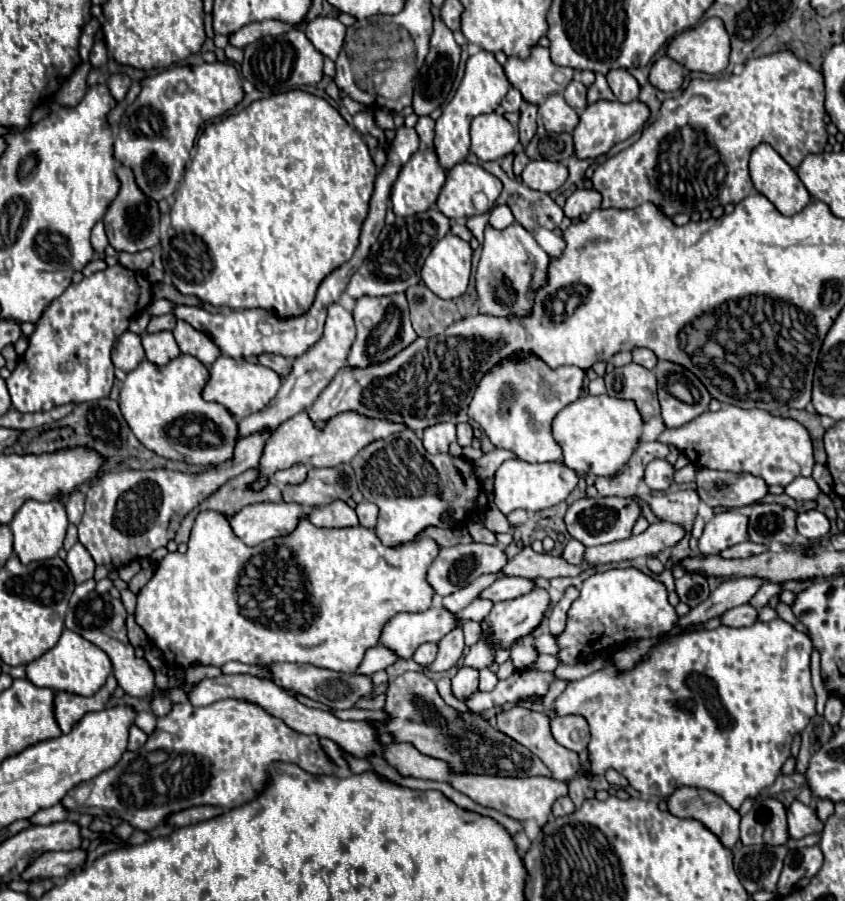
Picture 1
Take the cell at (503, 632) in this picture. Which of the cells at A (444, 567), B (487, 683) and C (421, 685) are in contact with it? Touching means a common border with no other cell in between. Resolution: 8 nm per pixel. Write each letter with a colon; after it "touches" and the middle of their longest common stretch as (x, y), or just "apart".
A: apart
B: apart
C: apart

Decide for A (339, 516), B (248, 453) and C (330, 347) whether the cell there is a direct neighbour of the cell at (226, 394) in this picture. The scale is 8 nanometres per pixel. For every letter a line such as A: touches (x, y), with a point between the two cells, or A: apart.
A: apart
B: apart
C: touches (265, 405)

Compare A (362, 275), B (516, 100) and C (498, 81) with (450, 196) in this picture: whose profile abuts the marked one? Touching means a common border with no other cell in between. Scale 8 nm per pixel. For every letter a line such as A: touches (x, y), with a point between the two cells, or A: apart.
A: touches (442, 212)
B: apart
C: touches (456, 164)

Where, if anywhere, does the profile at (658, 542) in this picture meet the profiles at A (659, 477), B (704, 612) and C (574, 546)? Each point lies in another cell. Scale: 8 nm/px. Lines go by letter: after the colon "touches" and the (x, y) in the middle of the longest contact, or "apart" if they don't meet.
A: apart
B: apart
C: touches (584, 556)

